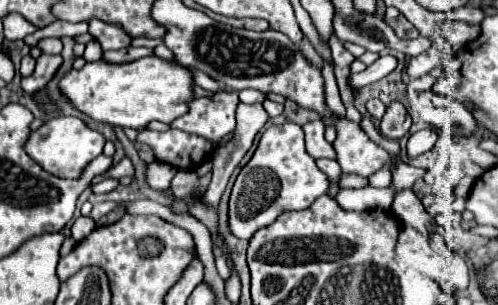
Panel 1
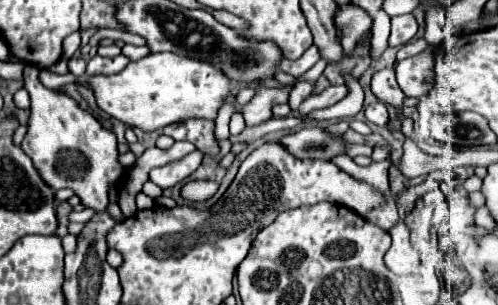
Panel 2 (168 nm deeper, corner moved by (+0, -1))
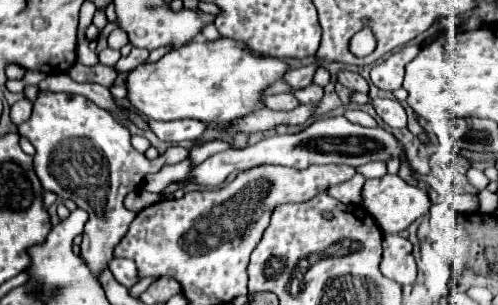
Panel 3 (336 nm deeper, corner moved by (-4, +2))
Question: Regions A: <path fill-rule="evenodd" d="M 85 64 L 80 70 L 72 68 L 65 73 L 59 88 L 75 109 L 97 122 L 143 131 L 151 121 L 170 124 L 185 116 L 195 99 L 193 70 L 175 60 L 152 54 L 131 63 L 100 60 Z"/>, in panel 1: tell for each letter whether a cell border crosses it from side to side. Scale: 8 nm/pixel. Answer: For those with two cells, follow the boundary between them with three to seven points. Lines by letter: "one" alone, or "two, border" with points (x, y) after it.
A: one

